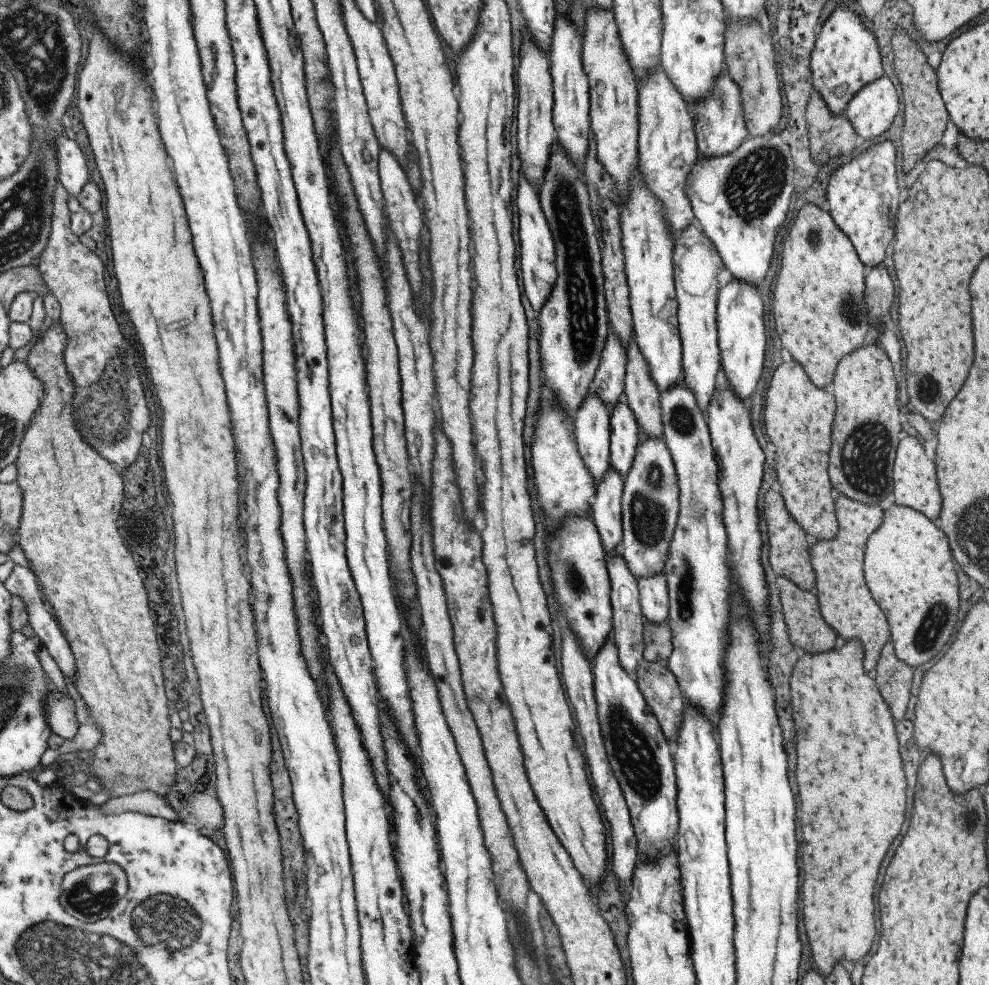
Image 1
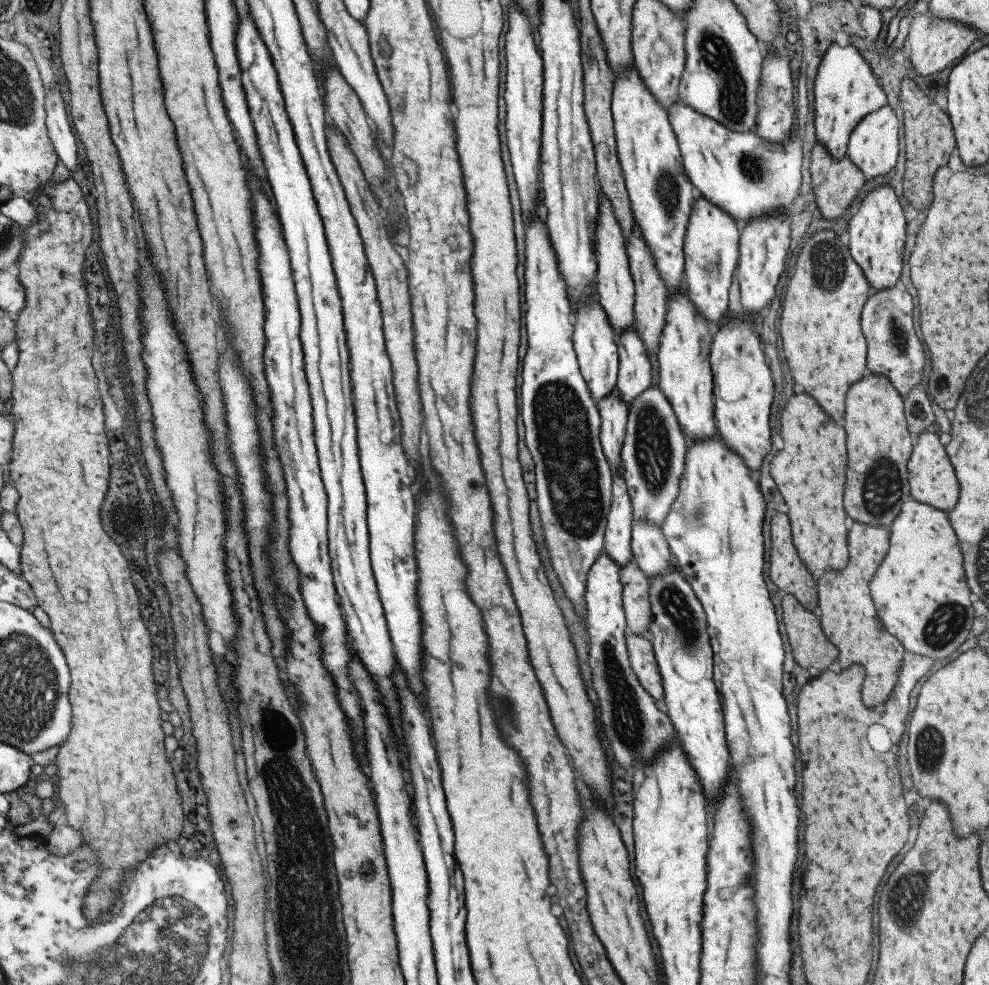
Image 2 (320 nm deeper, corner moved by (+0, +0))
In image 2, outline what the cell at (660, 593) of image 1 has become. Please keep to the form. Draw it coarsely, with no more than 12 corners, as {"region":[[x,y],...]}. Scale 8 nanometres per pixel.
{"region":[[658,524],[630,526],[632,556],[646,578],[662,573],[672,556]]}

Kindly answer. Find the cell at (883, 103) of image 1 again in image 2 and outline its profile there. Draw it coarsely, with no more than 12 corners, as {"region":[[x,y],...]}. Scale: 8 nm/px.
{"region":[[885,104],[857,124],[849,158],[864,178],[894,169],[899,124]]}

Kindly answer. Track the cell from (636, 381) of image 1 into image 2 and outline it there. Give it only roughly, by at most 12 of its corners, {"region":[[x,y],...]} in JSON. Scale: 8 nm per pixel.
{"region":[[633,225],[625,250],[634,286],[632,331],[656,354],[668,294]]}

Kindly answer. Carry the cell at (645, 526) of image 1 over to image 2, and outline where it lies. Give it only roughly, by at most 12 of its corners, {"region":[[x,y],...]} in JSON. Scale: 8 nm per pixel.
{"region":[[647,388],[628,406],[620,458],[632,522],[660,526],[686,442]]}

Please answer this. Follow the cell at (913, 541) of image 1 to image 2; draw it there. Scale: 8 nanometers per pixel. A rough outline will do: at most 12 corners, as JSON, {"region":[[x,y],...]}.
{"region":[[913,498],[868,584],[907,652],[953,654],[973,608],[947,513]]}

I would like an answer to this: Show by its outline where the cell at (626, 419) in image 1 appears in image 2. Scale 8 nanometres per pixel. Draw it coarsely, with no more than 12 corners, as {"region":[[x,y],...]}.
{"region":[[639,336],[616,338],[615,391],[631,406],[651,384],[651,362]]}

